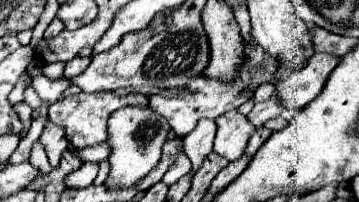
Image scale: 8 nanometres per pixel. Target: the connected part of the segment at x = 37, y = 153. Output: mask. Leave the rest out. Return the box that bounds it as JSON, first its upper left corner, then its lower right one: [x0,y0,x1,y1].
[30,142,52,174]

